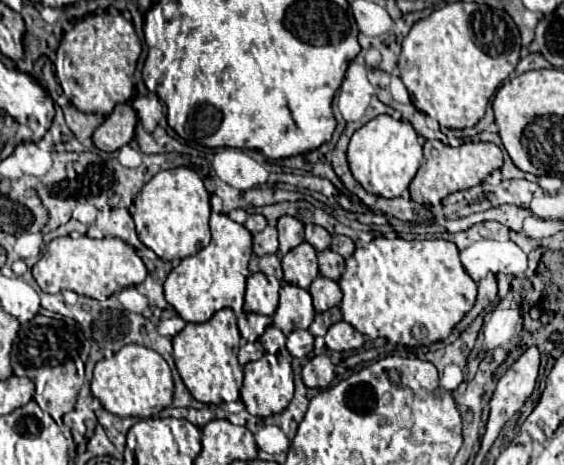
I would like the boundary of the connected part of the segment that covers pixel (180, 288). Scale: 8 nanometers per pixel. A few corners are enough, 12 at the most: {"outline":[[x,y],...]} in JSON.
{"outline":[[212,213],[210,245],[164,283],[186,323],[244,313],[252,235]]}

